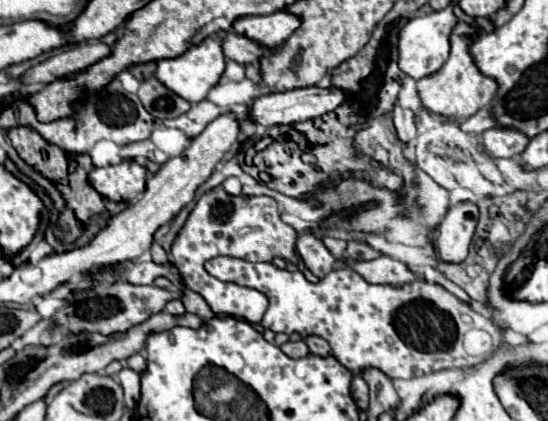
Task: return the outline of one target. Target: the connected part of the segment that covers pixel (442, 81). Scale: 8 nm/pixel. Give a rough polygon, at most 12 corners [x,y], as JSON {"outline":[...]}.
{"outline":[[459,20],[451,54],[417,82],[423,110],[463,122],[499,84],[475,66],[477,26]]}

